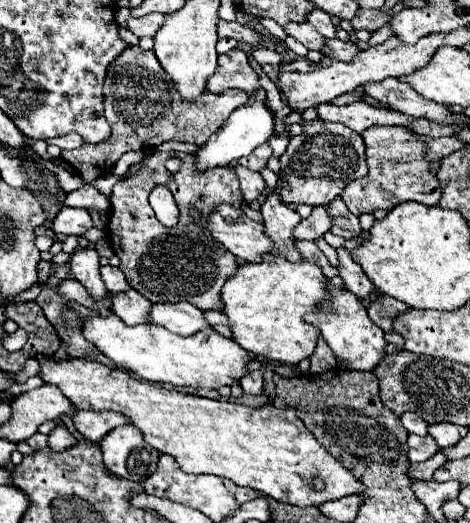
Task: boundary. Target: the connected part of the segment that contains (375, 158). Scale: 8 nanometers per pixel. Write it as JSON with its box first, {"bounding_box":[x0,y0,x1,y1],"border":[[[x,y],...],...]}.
{"bounding_box":[342,126,440,216],"border":[[[372,126],[362,132],[368,158],[368,174],[360,180],[354,180],[344,188],[342,200],[360,216],[374,210],[392,210],[396,204],[414,200],[420,204],[436,206],[440,202],[440,184],[436,172],[430,170],[432,160],[426,158],[426,142],[414,134],[410,128],[402,126]]]}

